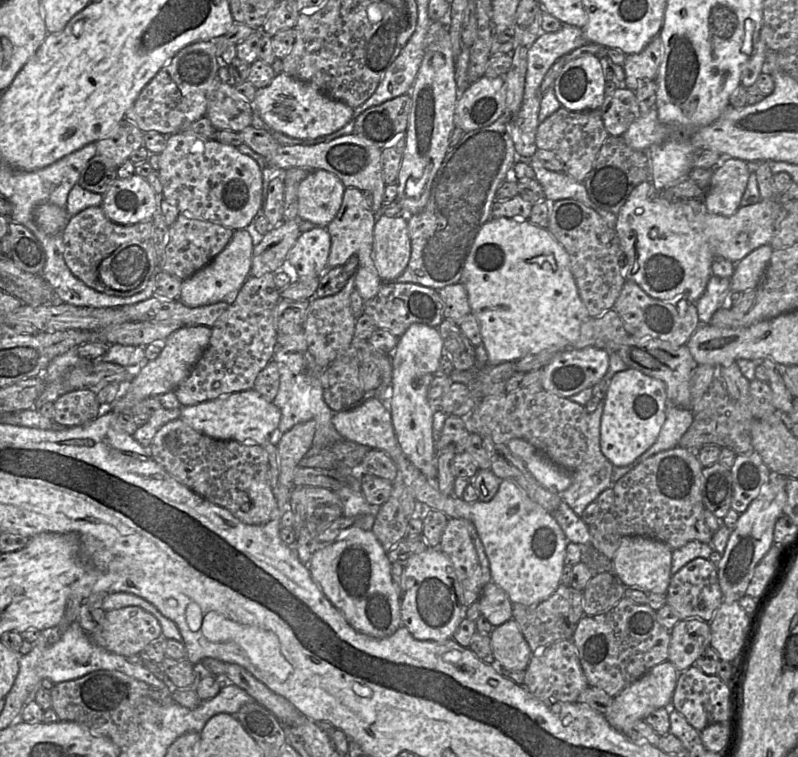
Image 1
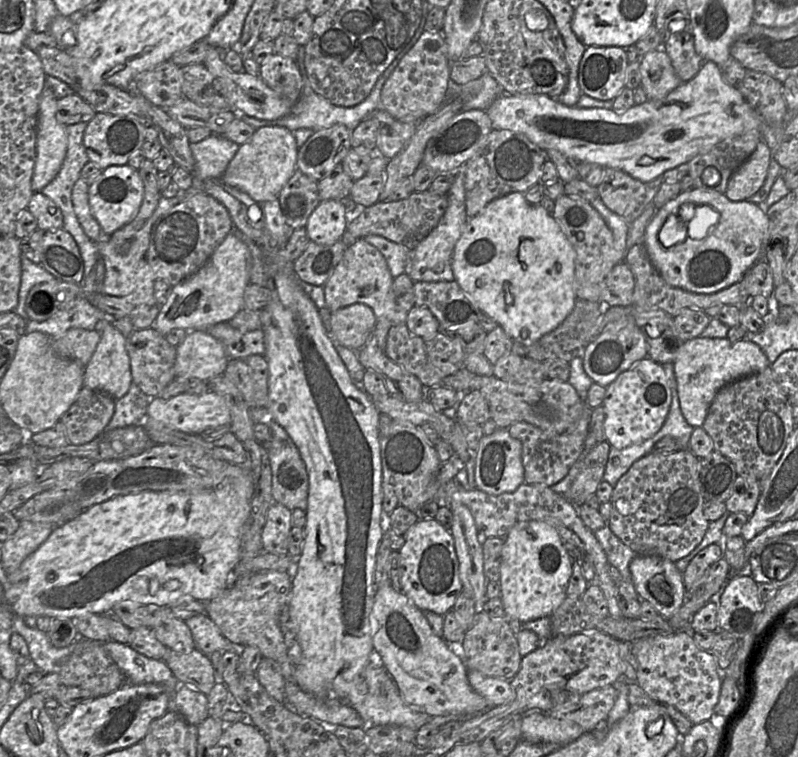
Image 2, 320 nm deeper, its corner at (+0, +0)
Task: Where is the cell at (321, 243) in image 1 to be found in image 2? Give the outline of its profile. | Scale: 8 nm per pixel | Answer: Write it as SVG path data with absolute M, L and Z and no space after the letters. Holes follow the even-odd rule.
M322 200L313 210L305 226L310 241L331 245L339 241L346 230L346 208L340 200Z

